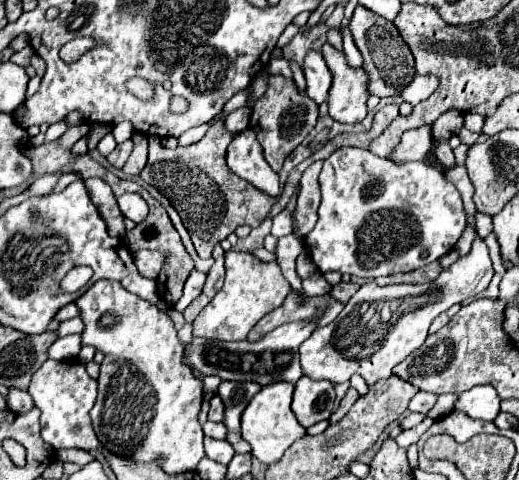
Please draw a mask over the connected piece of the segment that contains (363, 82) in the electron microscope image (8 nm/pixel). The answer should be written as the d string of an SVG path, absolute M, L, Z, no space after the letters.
M330 44L322 46L322 56L332 72L332 86L328 94L328 114L346 124L361 122L366 117L368 92L368 74L364 66L352 68L344 52L336 50Z

